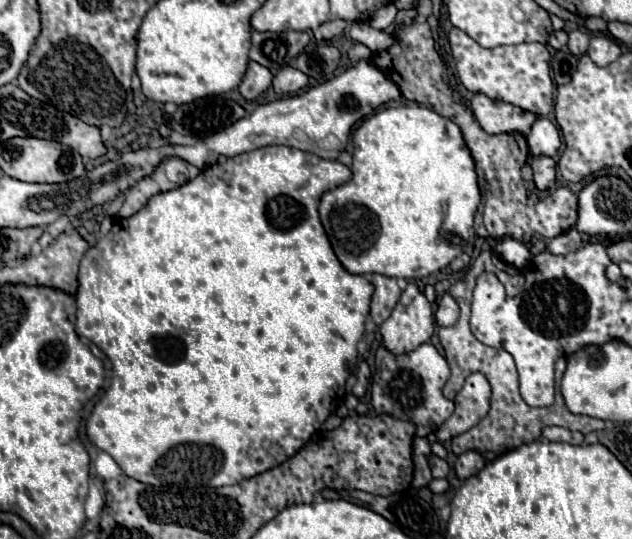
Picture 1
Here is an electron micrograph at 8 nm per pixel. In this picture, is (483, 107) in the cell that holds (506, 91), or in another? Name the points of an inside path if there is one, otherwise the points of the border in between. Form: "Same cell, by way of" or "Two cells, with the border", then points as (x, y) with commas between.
Two cells, with the border (475, 93), (485, 94), (485, 96), (488, 96), (489, 98), (491, 98), (491, 100), (506, 103)

